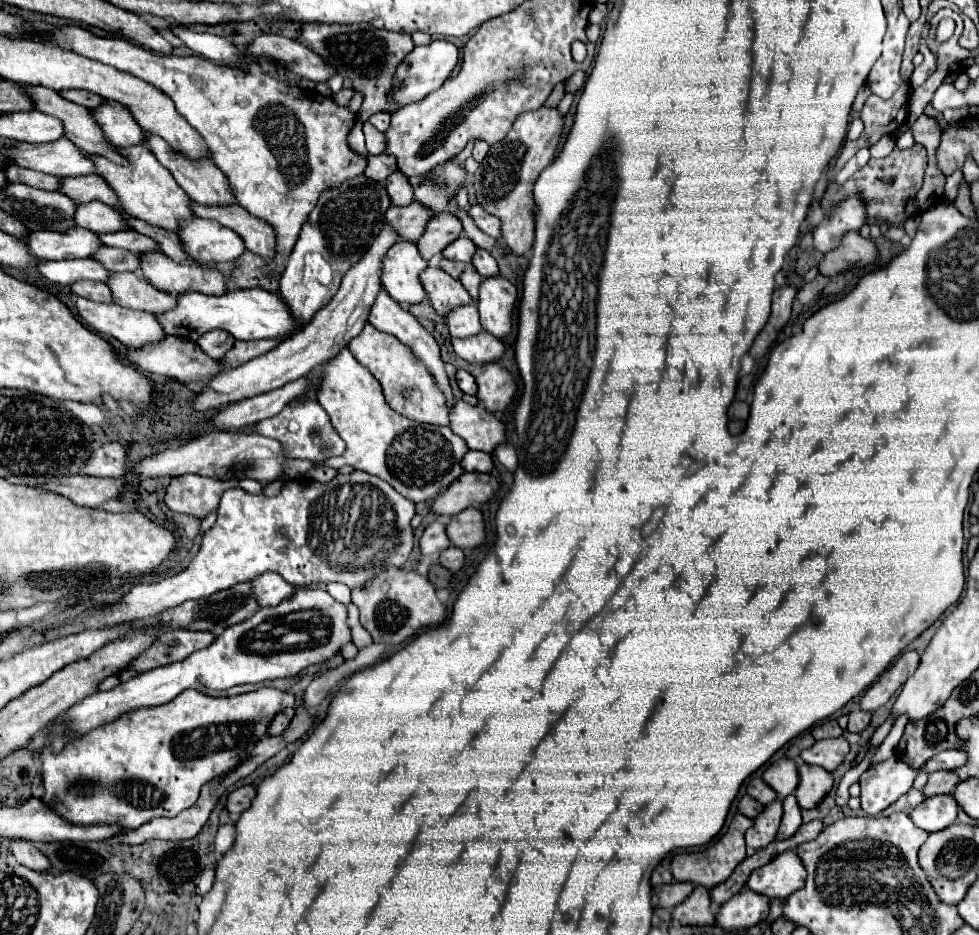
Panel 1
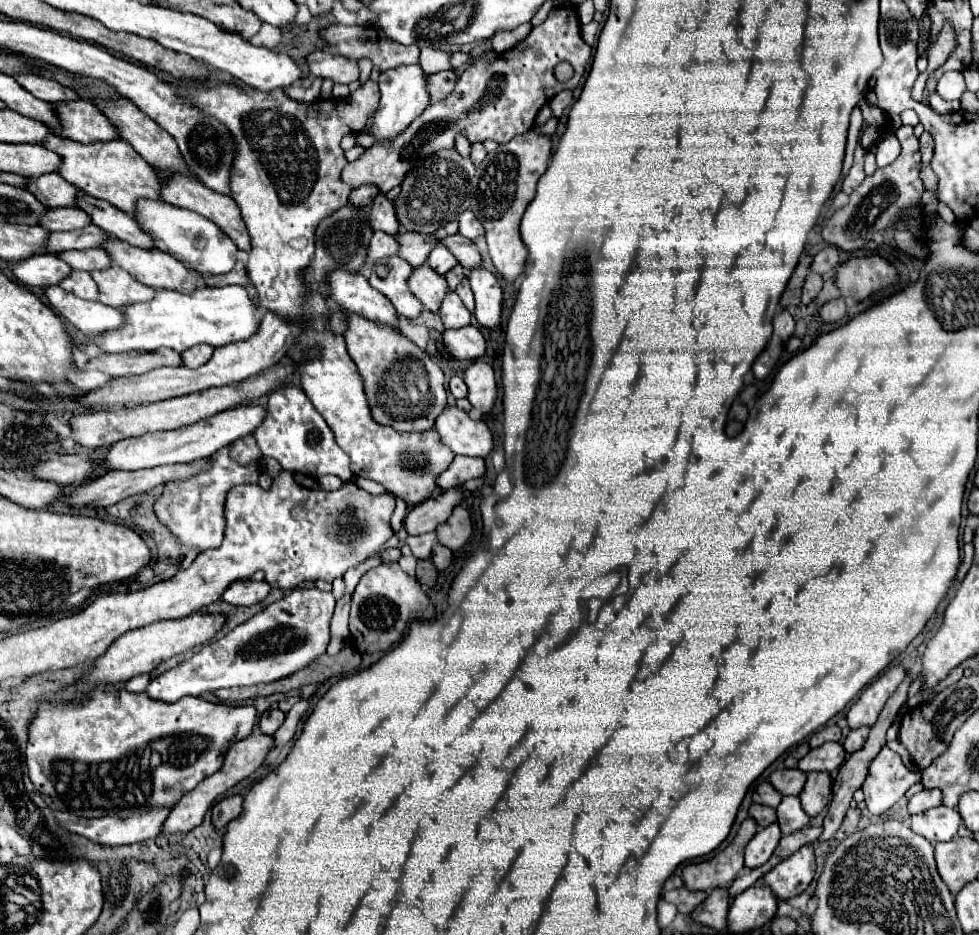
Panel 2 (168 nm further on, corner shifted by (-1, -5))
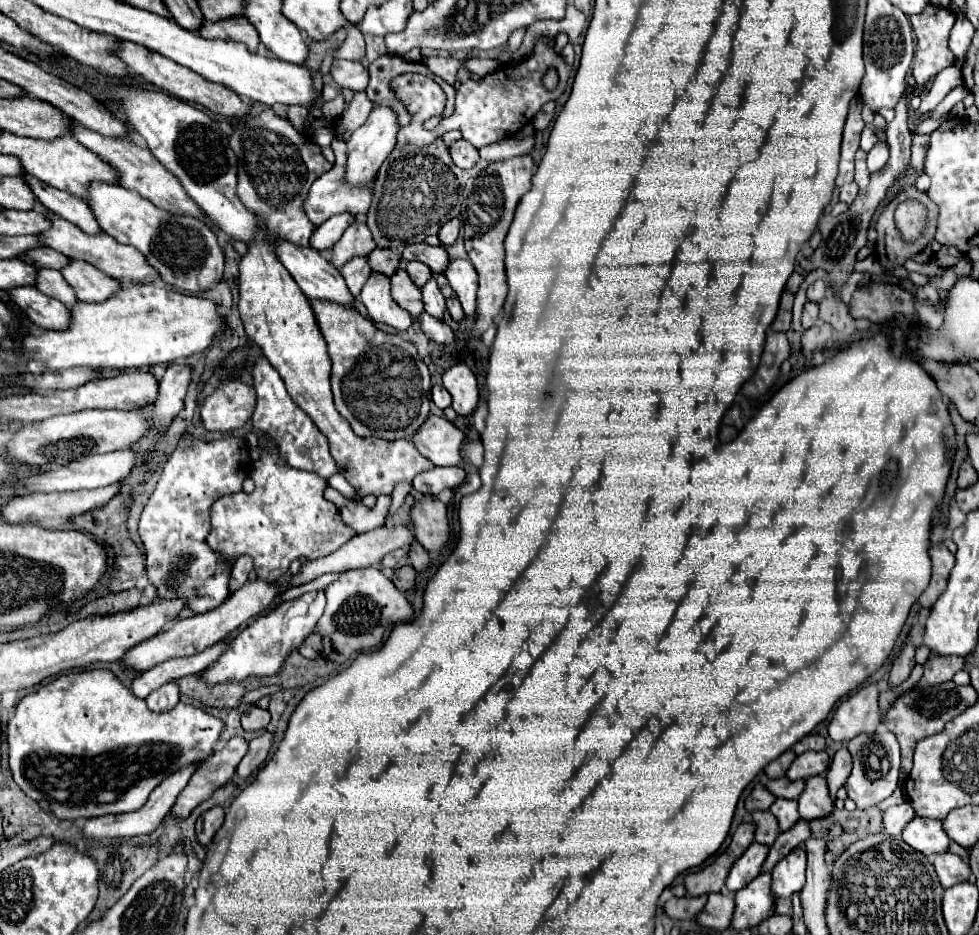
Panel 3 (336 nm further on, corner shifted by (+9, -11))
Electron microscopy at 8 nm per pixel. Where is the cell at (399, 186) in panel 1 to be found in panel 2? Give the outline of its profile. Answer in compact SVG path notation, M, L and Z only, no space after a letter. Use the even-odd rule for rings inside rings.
M378 193L374 203L372 203L372 215L370 221L374 225L374 229L382 229L386 233L396 233L400 223L396 217L396 205L392 199L386 197L386 193Z

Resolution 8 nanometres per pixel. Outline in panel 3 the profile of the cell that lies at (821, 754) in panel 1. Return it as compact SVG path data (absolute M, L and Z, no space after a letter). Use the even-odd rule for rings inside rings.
M808 751L802 753L800 757L794 759L794 763L790 765L790 769L786 771L788 779L808 779L812 775L820 775L828 769L830 765L830 757L826 755L826 751Z

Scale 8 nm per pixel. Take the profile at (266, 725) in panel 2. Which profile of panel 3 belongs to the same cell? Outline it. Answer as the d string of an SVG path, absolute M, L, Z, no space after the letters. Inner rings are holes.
M252 705L242 715L242 727L244 727L244 731L260 731L260 729L266 729L268 723L270 723L270 713L266 709L256 707L256 705Z

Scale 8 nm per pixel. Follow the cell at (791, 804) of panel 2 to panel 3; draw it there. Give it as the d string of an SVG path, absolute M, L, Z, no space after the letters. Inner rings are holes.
M776 799L772 803L770 811L776 815L776 819L780 823L780 831L788 831L800 819L796 799Z

